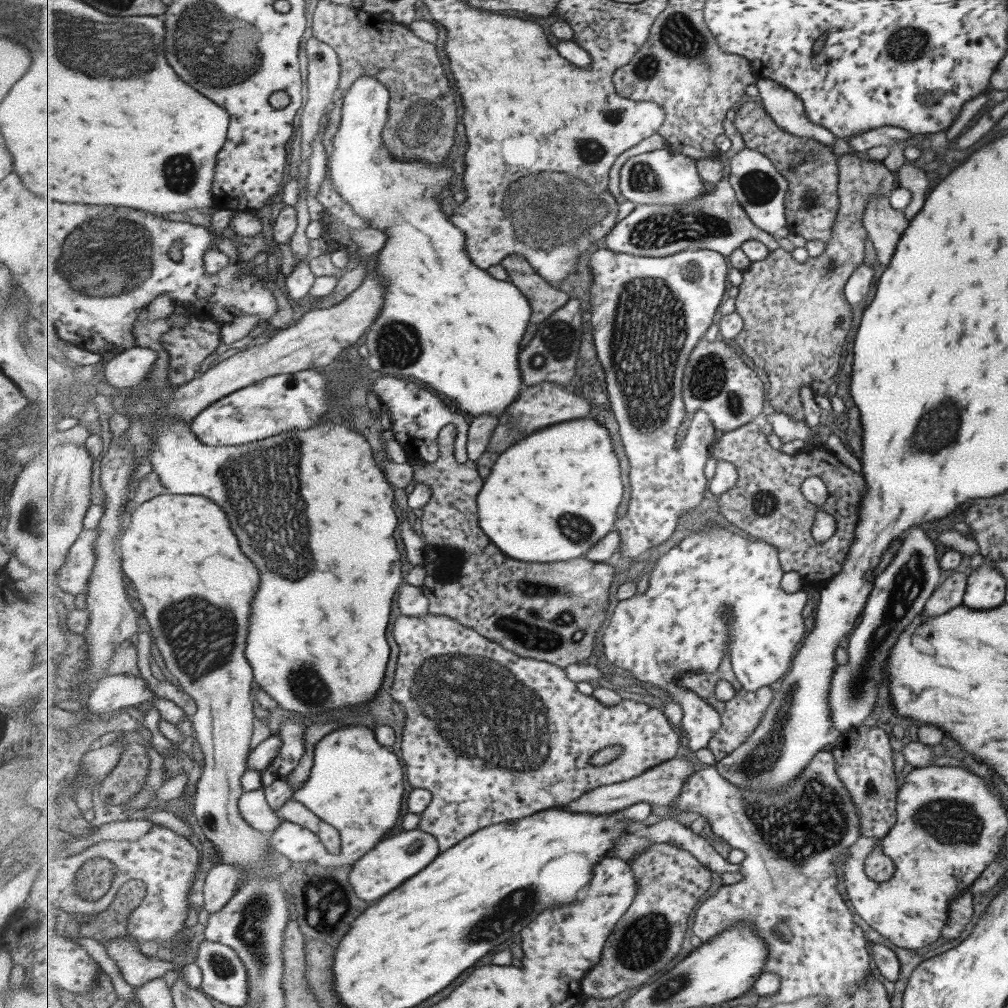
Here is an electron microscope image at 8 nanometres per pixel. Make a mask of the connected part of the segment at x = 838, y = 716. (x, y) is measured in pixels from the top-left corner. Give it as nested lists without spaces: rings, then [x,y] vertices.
[[[912,526],[902,537],[901,548],[893,560],[876,574],[861,620],[847,638],[847,663],[835,667],[829,685],[829,719],[833,730],[849,731],[870,716],[893,640],[916,614],[922,612],[925,601],[942,581],[935,546],[927,540],[922,528]]]

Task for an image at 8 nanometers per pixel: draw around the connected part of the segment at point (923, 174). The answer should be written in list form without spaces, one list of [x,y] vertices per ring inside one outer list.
[[[905,161],[899,171],[897,186],[899,189],[909,191],[910,200],[902,208],[902,213],[907,221],[911,220],[921,210],[925,198],[925,188],[929,184],[927,178],[928,166],[923,162]]]

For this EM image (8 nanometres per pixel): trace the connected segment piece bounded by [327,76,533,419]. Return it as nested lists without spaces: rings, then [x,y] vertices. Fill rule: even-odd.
[[[362,76],[355,81],[352,88],[345,92],[343,99],[344,110],[340,129],[333,137],[335,142],[335,150],[330,154],[327,160],[328,172],[332,178],[332,184],[338,190],[338,193],[346,200],[353,210],[364,216],[368,220],[371,228],[382,228],[387,234],[388,240],[384,245],[377,258],[377,266],[375,273],[382,280],[390,280],[386,286],[385,306],[381,309],[380,316],[376,318],[374,325],[367,332],[366,345],[368,346],[369,356],[367,358],[368,366],[371,370],[384,373],[385,375],[393,375],[394,377],[413,376],[425,384],[429,384],[435,392],[447,396],[454,400],[462,412],[468,412],[472,416],[477,414],[497,415],[498,419],[504,416],[508,408],[512,405],[513,400],[517,400],[519,396],[519,388],[523,384],[521,378],[520,352],[523,350],[523,342],[525,333],[528,332],[528,326],[532,321],[533,308],[527,300],[527,296],[512,284],[511,281],[495,278],[488,270],[483,270],[473,263],[472,258],[465,250],[465,231],[462,231],[450,218],[450,215],[443,212],[443,204],[441,204],[439,194],[443,194],[447,190],[447,186],[451,184],[451,178],[455,174],[455,170],[445,162],[444,165],[438,167],[435,163],[425,162],[421,159],[413,159],[411,161],[402,161],[392,156],[391,151],[386,147],[384,141],[384,128],[388,124],[390,117],[390,100],[391,93],[387,86],[374,76]]]

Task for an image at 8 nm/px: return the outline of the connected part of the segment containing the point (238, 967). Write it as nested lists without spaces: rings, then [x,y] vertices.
[[[205,940],[199,944],[196,962],[203,974],[199,988],[207,993],[211,1000],[229,1007],[248,1006],[250,995],[249,971],[233,947],[227,946],[225,943]]]

